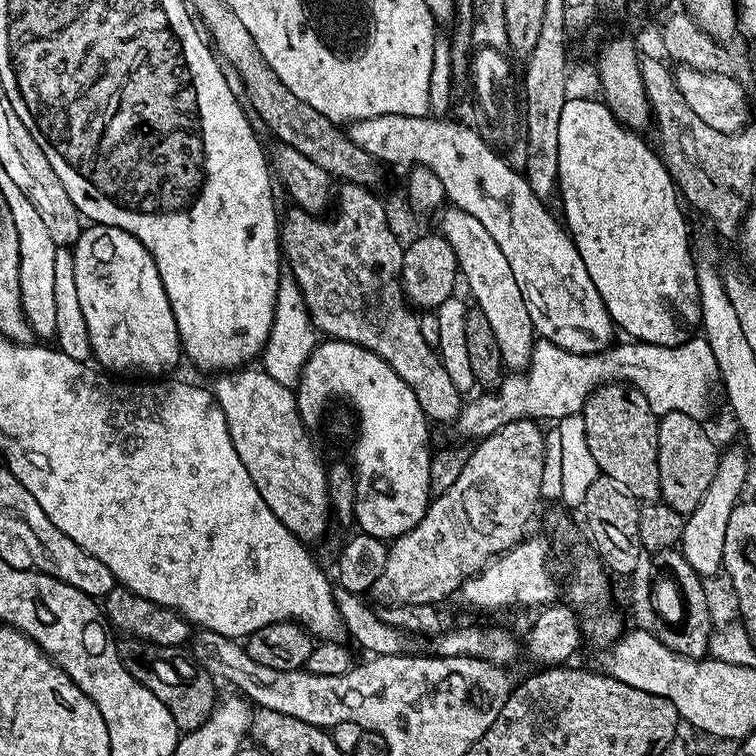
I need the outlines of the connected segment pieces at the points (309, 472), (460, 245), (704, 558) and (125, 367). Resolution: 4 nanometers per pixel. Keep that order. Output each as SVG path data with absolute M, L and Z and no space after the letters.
M245 366L239 370L233 371L231 374L220 374L215 377L216 388L214 387L214 395L220 404L222 414L226 414L226 426L230 430L230 438L234 442L234 450L238 450L238 458L242 458L242 466L246 466L246 470L250 474L250 478L254 482L254 486L258 486L258 494L262 494L262 498L266 502L266 506L270 506L270 510L274 514L274 518L278 518L278 522L282 522L282 526L286 526L286 530L290 530L301 540L301 542L309 542L308 540L316 540L328 528L328 512L330 516L330 495L328 492L328 469L325 462L320 461L320 456L316 453L316 448L312 445L313 437L305 428L302 418L296 409L296 394L289 385L282 382L274 382L274 378L270 378L270 374L266 374L259 367Z
M455 206L440 216L439 235L450 242L456 255L459 275L468 283L472 291L475 307L486 314L494 329L494 338L498 338L498 350L503 367L508 370L527 369L532 357L532 345L536 343L536 327L530 322L530 313L526 311L526 300L518 288L517 279L514 278L502 249L490 238L490 233L478 222L478 218L466 214L466 210Z
M743 447L723 449L720 452L716 473L710 486L704 491L704 497L694 511L687 513L678 551L702 578L709 578L708 576L721 571L724 562L722 545L726 542L726 522L730 520L732 508L741 499L740 491L748 480L748 463L750 460Z
M92 224L76 239L72 257L74 286L78 286L86 330L90 330L95 363L124 378L160 378L175 373L176 363L182 360L178 326L158 266L142 242L126 230Z

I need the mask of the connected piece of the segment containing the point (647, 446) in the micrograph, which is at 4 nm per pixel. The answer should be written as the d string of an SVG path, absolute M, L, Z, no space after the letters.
M605 384L590 394L582 415L586 422L586 446L594 454L597 469L614 478L633 500L659 501L658 417L650 410L646 394L631 384Z

